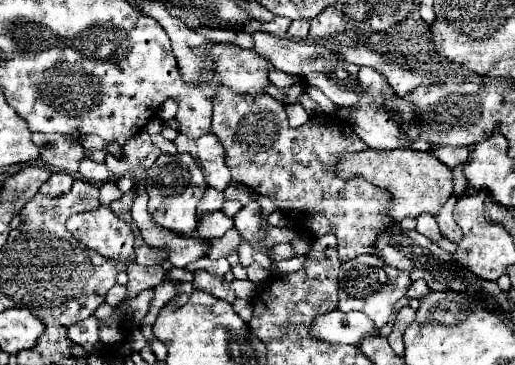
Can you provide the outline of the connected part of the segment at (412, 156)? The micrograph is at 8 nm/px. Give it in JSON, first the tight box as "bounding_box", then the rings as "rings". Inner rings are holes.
{"bounding_box":[338,149,452,221],"rings":[[[366,149],[360,153],[348,153],[342,157],[338,163],[338,175],[342,179],[350,177],[364,177],[376,187],[384,187],[392,193],[392,201],[388,203],[390,217],[394,221],[402,221],[406,217],[420,217],[422,213],[428,213],[432,217],[438,215],[446,199],[452,195],[452,169],[434,159],[432,153],[420,153],[412,149],[396,149],[396,151],[376,151],[376,149]]]}

